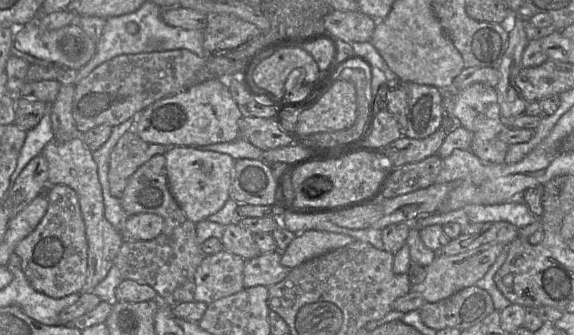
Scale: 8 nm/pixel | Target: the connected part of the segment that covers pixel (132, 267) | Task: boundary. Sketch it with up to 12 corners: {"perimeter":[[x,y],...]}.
{"perimeter":[[164,155],[130,177],[129,216],[161,216],[152,240],[123,241],[123,280],[160,301],[193,281],[206,255],[169,190]]}

